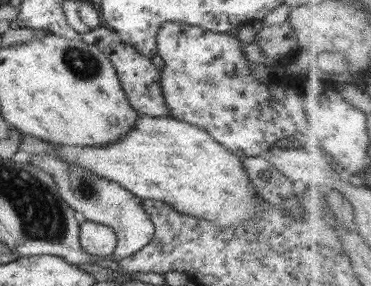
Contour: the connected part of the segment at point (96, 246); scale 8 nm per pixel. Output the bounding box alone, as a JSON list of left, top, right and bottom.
[80,220,116,259]

